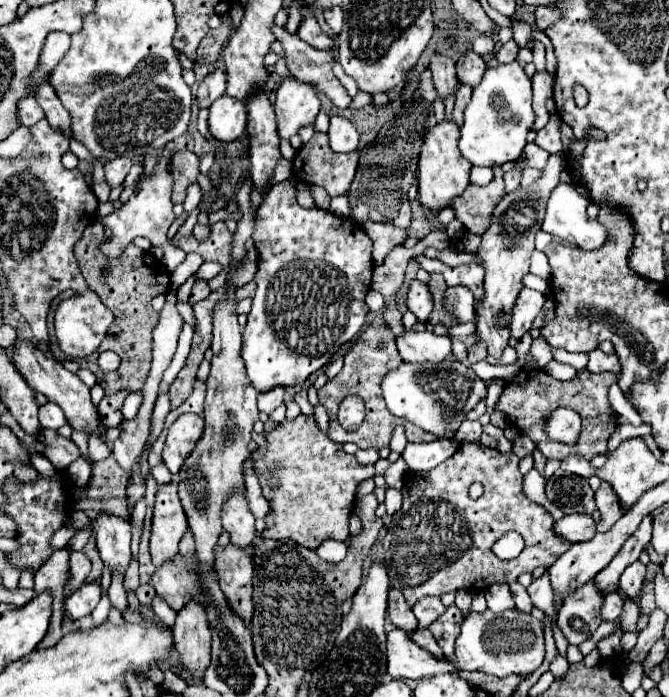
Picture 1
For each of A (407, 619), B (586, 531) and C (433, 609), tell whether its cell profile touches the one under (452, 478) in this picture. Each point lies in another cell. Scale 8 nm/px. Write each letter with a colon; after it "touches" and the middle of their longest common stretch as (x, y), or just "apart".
A: touches (402, 595)
B: touches (560, 534)
C: touches (425, 595)

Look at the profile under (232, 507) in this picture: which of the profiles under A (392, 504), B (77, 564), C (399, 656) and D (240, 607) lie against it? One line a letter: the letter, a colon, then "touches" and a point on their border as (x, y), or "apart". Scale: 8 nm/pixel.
A: apart
B: apart
C: apart
D: touches (241, 548)

